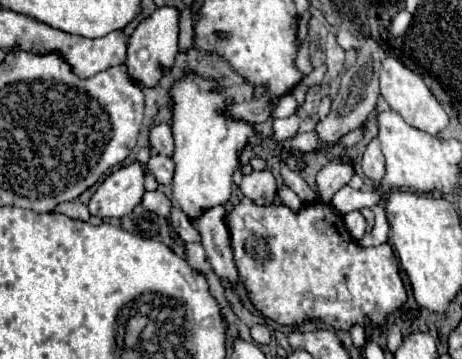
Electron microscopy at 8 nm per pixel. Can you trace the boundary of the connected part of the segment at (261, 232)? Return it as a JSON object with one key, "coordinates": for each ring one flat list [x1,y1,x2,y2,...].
{"coordinates":[[248,198,226,218,232,234,232,250,238,266,238,274,244,280,248,296,258,312,282,326,300,326,308,320,320,320,330,324,334,330,348,332,354,324,364,326,372,322,374,328,382,328,388,314,400,308,408,296,404,282,400,278,398,260,390,244,380,246,360,246,344,226,342,216,332,208,332,204,312,202,304,204,300,212,292,212,284,204,258,206]]}

